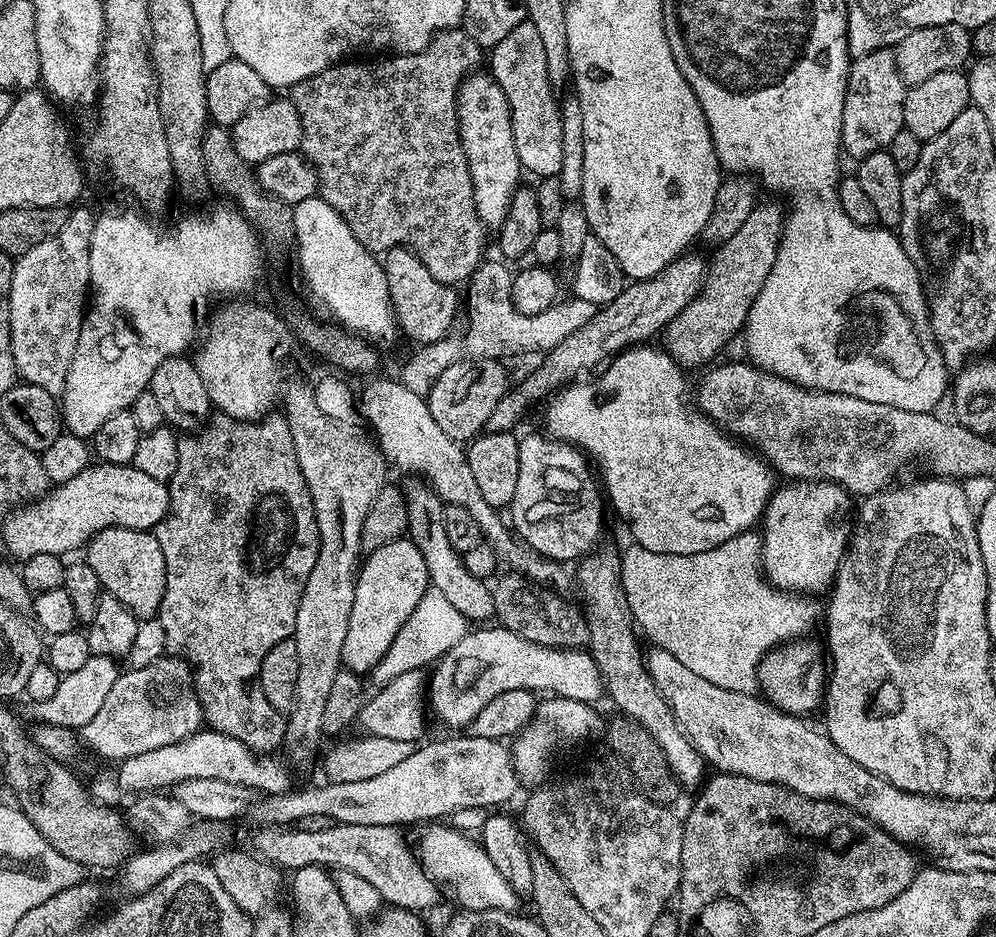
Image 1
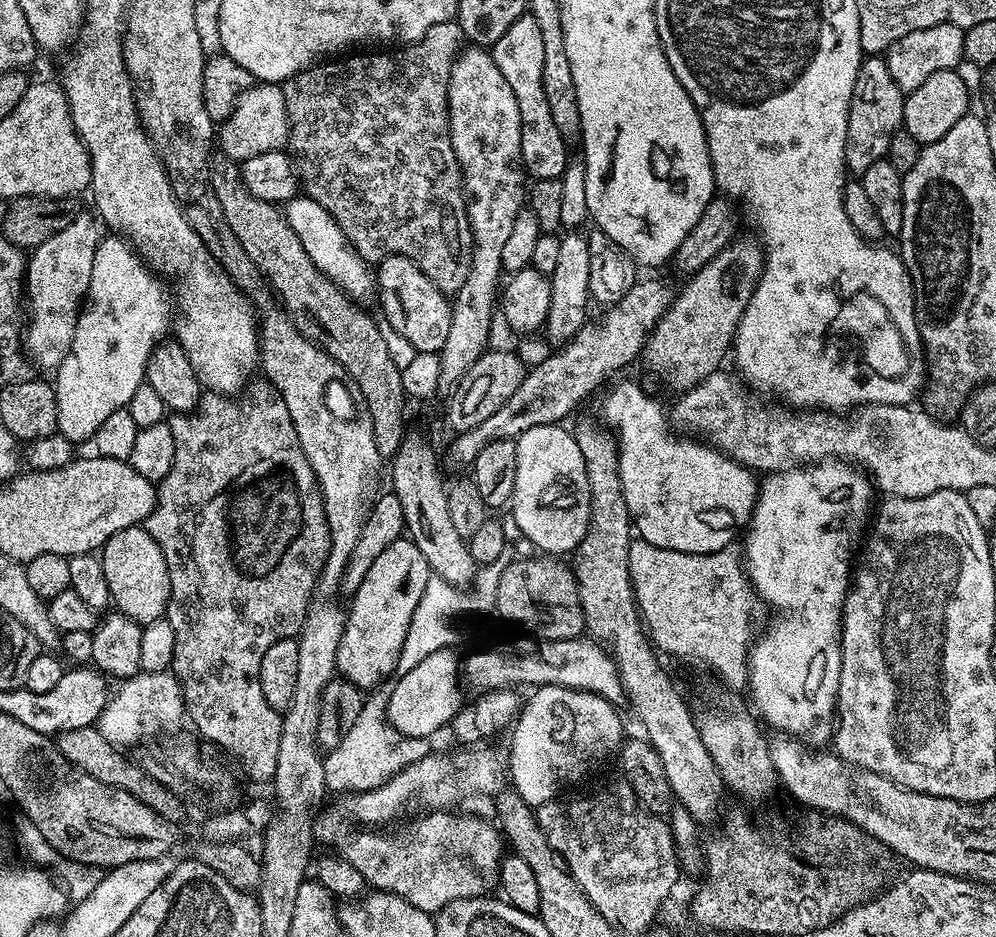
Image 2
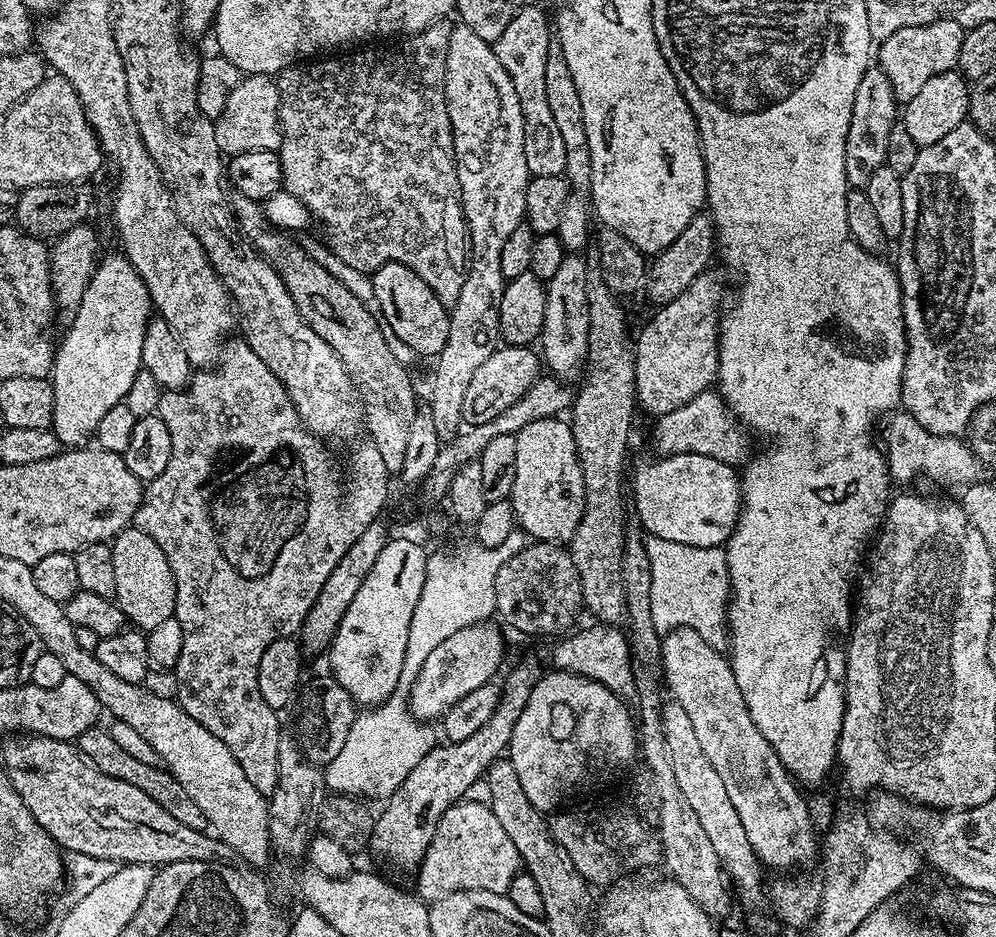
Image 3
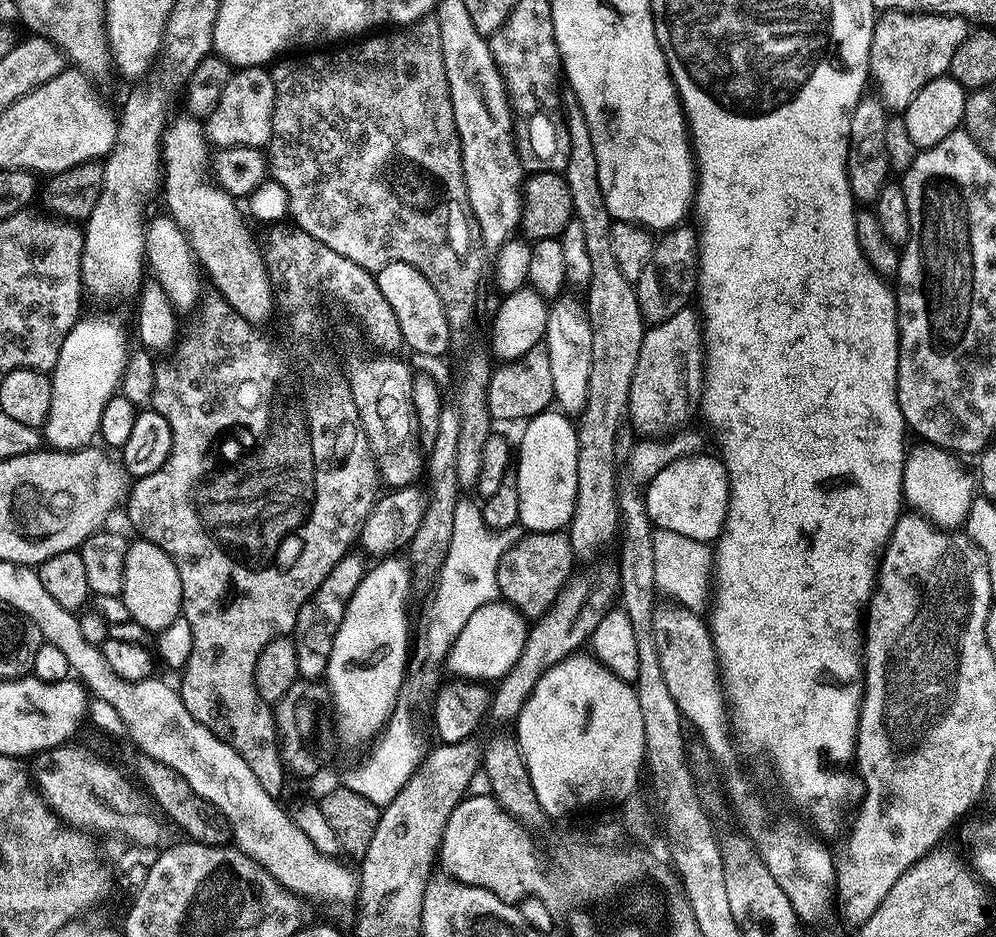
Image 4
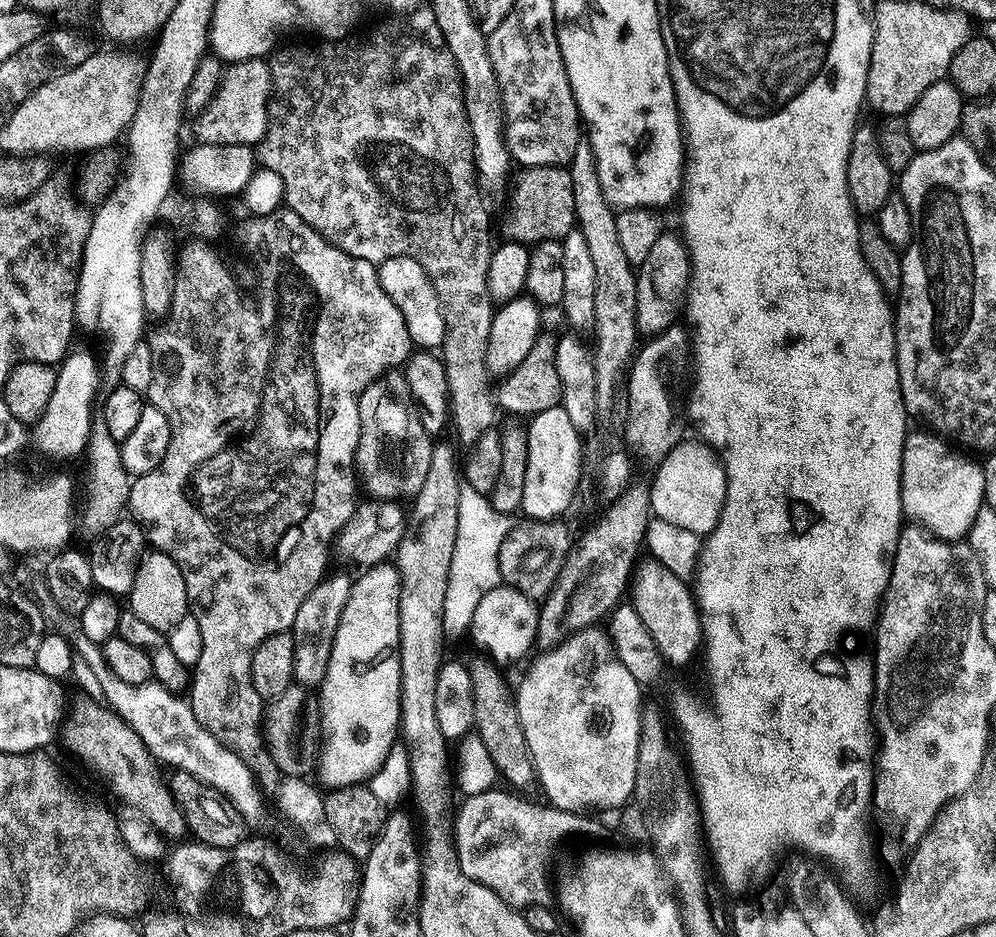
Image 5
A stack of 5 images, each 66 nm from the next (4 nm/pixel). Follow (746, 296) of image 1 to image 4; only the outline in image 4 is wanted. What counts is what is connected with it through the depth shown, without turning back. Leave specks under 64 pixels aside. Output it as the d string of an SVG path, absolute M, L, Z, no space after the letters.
M693 307L682 308L668 319L651 325L638 350L638 366L634 366L632 398L628 401L627 414L630 424L641 428L641 433L660 434L665 431L663 428L686 419L702 388L705 359L703 323Z

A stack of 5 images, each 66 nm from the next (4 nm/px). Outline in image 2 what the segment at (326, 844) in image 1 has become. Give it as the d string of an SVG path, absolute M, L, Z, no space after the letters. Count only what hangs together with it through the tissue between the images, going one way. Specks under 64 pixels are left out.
M454 810L429 811L426 818L414 822L396 834L380 834L378 830L360 830L344 843L342 856L362 874L365 883L375 891L396 893L423 912L435 914L450 902L487 893L486 880L495 877L504 857L504 840L499 829L470 814L456 814Z

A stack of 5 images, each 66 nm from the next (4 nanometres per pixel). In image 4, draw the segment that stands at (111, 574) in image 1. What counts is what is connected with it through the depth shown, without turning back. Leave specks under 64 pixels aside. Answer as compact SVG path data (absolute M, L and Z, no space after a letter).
M143 538L133 539L124 559L123 611L148 634L158 634L170 626L170 622L181 619L183 607L182 578L178 578L178 566L174 566L170 554L166 554L166 550L154 542Z

